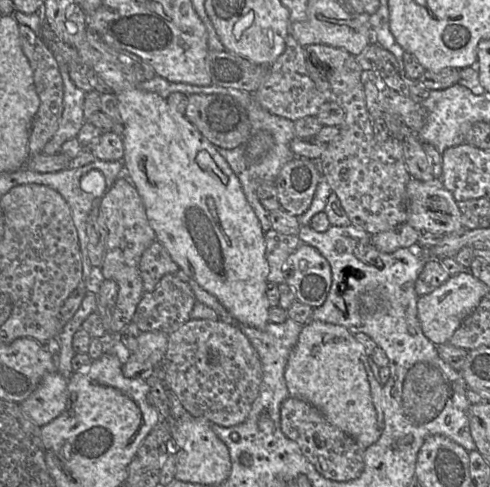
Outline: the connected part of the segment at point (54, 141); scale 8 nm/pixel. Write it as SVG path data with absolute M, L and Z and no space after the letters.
M55 55L63 79L63 112L59 127L53 137L46 143L42 154L54 155L61 151L62 144L77 137L84 119L85 92L78 88L70 78L68 64L62 56Z

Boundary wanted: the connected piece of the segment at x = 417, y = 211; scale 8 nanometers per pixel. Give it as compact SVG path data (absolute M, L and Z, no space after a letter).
M411 178L406 186L406 223L420 232L450 234L465 229L461 223L461 211L453 196L442 186L440 180L420 181Z

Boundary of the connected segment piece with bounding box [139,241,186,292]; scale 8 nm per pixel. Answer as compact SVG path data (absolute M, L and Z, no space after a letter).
M158 241L153 242L143 252L139 262L139 272L144 292L153 291L164 275L172 274L181 279L186 277L165 247Z

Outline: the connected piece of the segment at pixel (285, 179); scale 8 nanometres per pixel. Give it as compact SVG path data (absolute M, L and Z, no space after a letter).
M296 157L284 165L279 172L275 184L281 208L293 216L302 215L311 205L321 172L318 160Z

